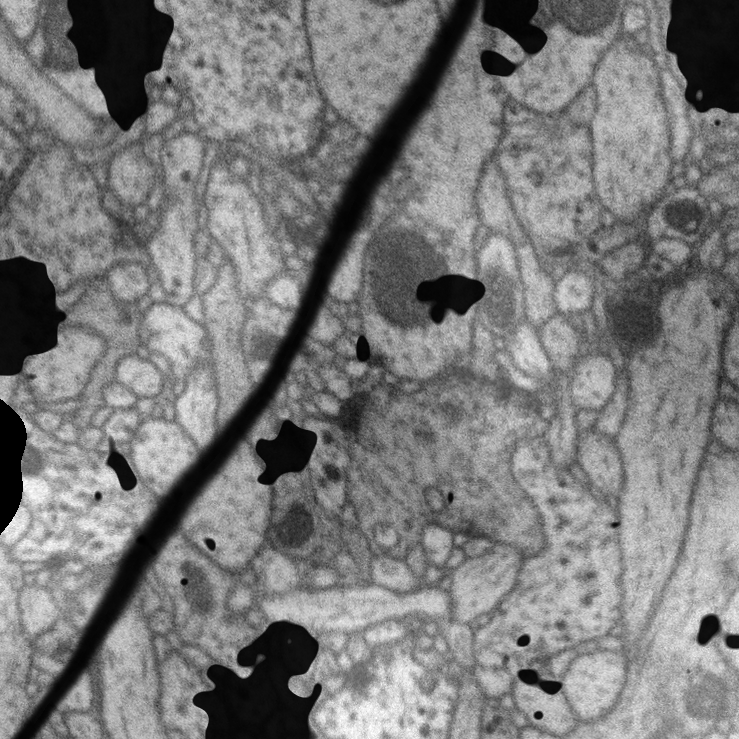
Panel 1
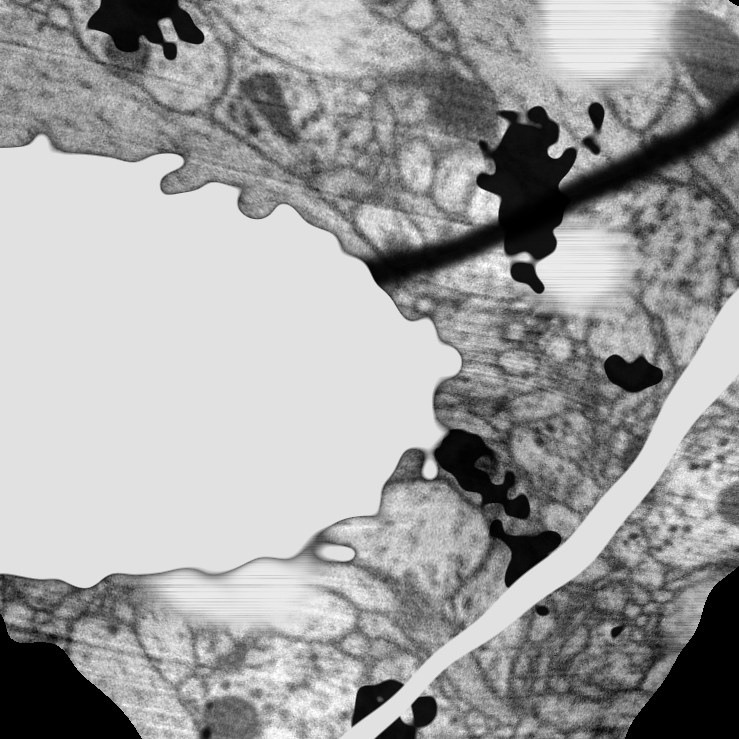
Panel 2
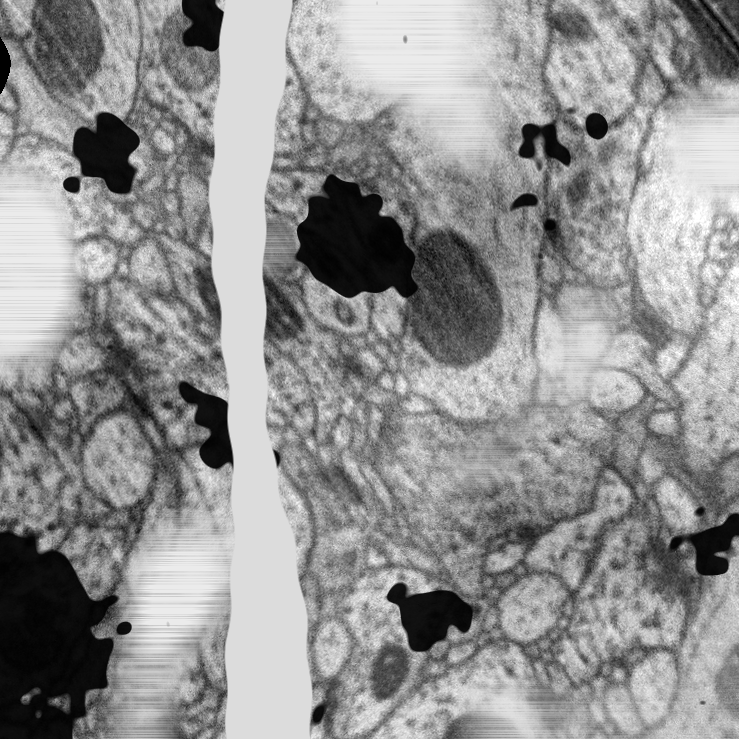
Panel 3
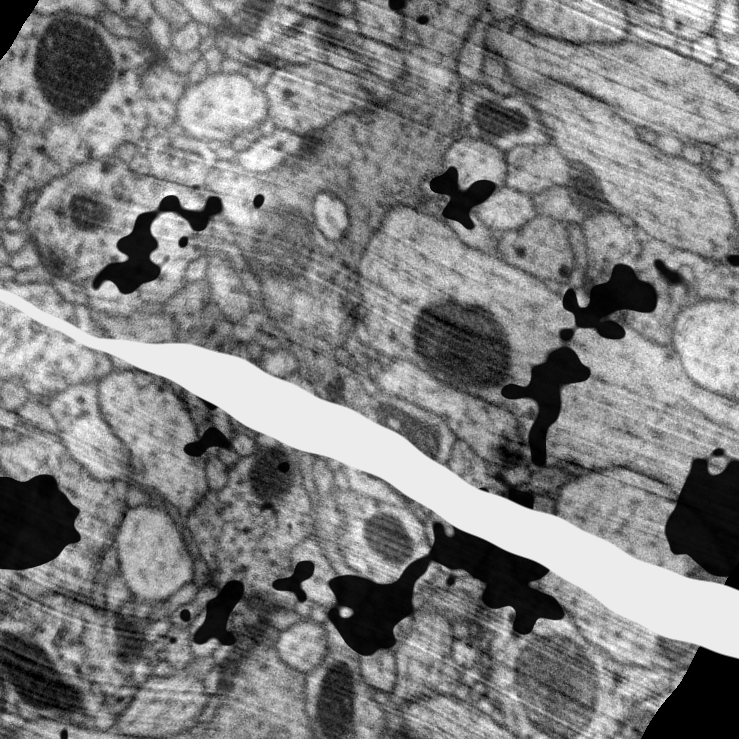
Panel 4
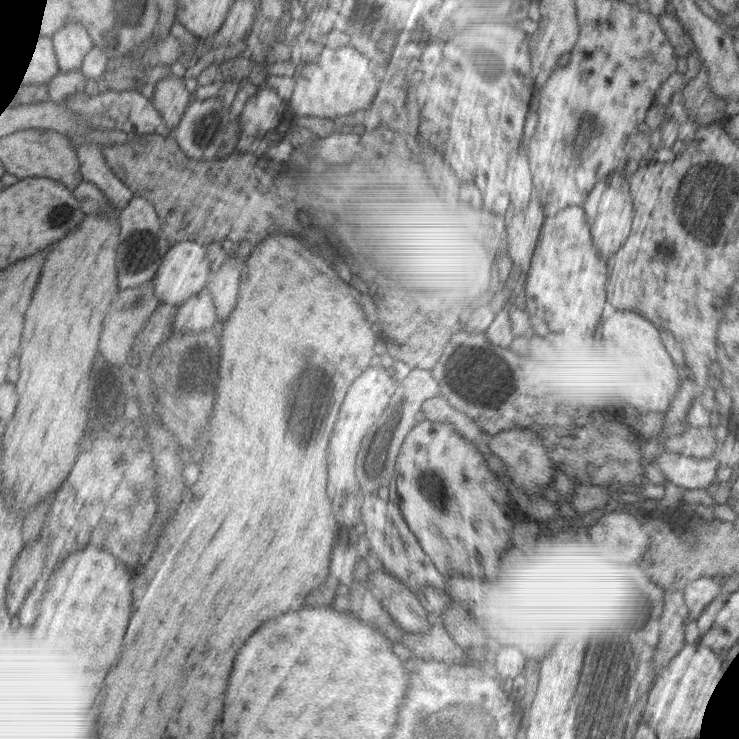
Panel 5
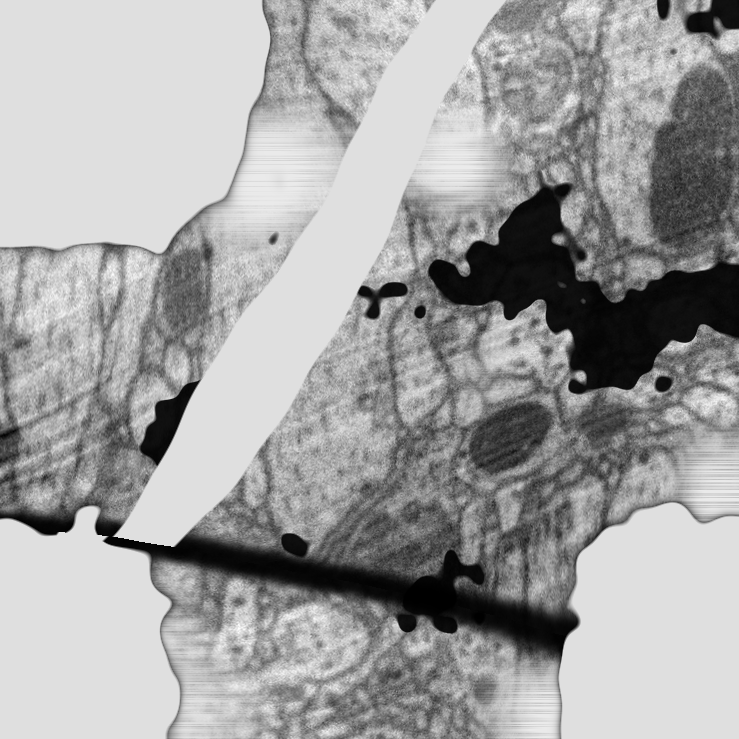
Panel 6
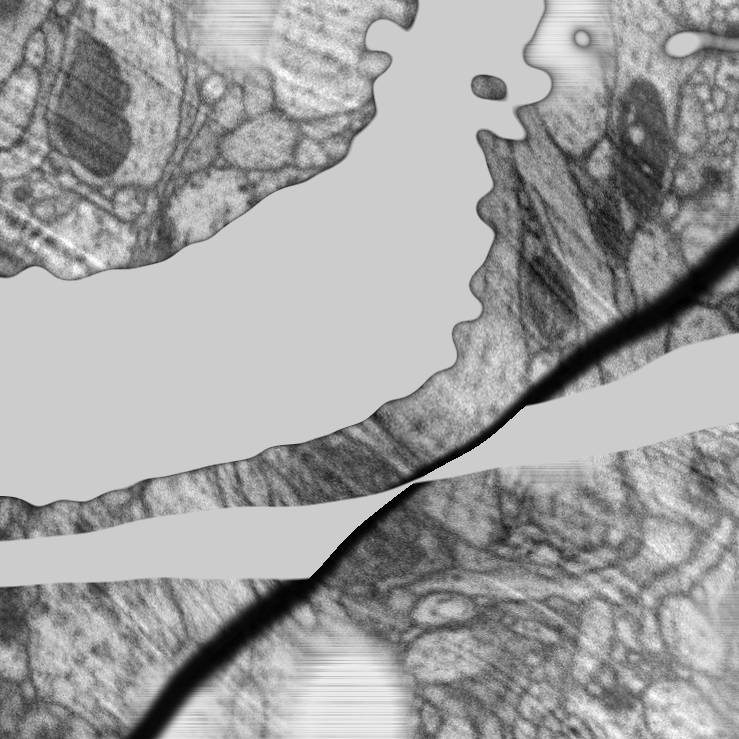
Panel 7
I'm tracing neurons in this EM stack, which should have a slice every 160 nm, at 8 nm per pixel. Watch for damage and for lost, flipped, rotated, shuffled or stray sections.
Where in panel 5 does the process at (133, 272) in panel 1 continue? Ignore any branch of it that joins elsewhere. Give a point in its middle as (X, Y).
(619, 540)

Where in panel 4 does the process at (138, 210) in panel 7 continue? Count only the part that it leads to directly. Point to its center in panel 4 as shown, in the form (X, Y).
(376, 666)

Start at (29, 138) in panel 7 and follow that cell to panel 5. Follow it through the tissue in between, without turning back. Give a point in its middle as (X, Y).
(724, 621)

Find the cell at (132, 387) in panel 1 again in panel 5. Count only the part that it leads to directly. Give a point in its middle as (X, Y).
(692, 474)

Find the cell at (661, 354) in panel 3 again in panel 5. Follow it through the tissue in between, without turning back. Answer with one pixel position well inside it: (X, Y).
(141, 250)

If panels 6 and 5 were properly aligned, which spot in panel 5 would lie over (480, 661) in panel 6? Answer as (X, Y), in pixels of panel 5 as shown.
(488, 87)

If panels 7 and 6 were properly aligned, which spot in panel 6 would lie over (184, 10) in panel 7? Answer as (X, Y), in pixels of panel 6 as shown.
(585, 74)

